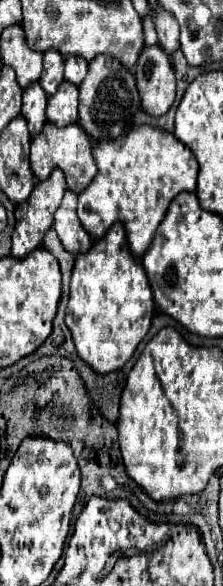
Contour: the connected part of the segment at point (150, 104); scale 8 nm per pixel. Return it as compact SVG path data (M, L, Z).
M143 47L135 65L141 105L149 115L165 115L175 101L175 69L171 57L159 47Z

